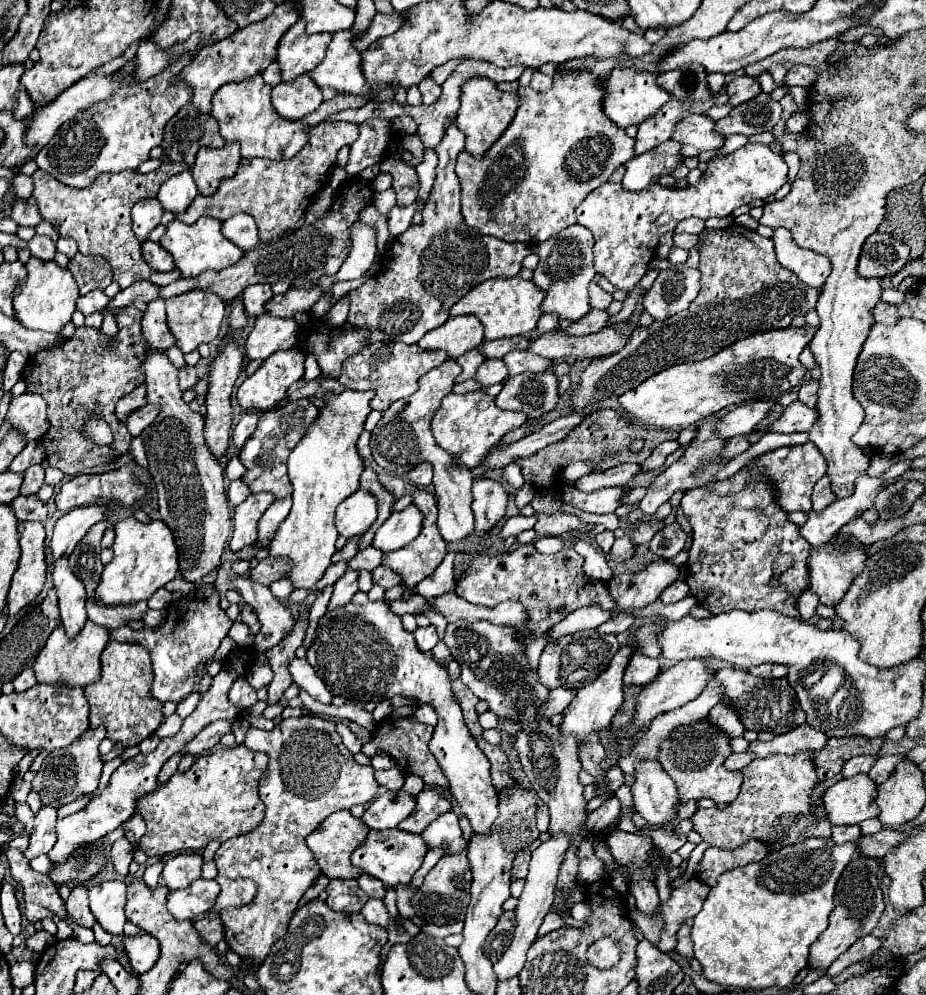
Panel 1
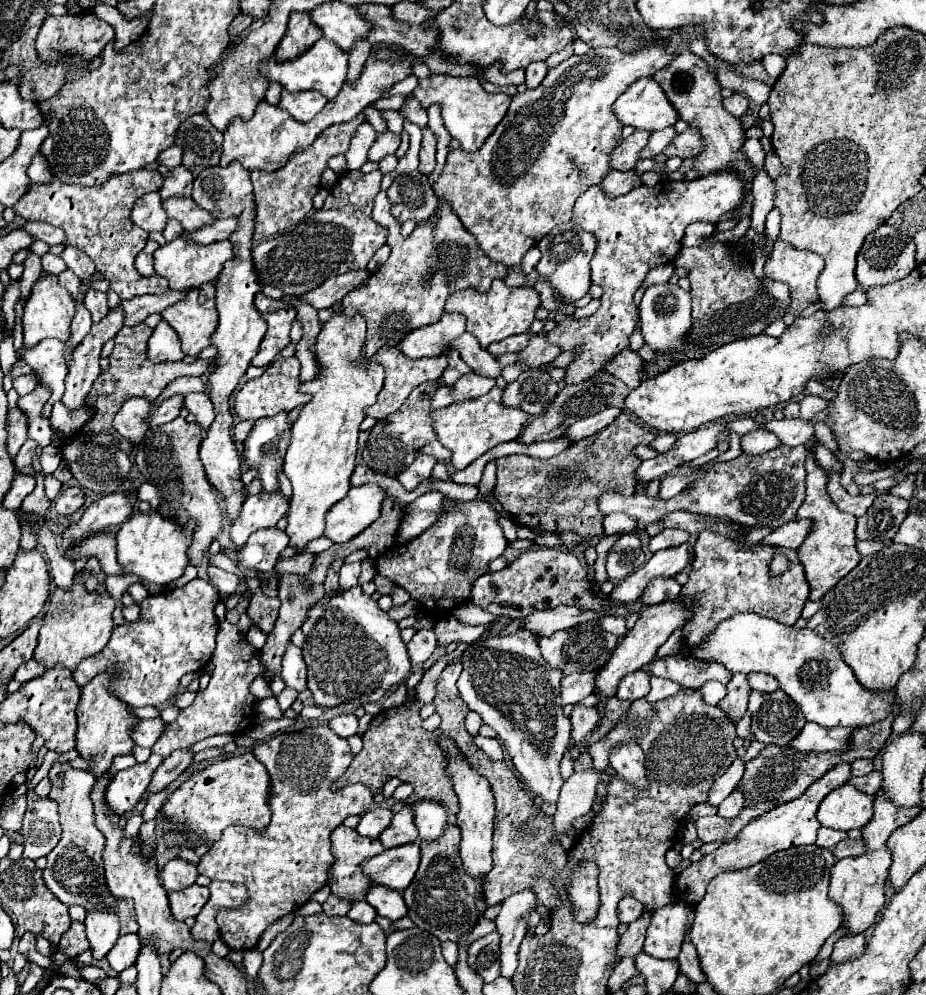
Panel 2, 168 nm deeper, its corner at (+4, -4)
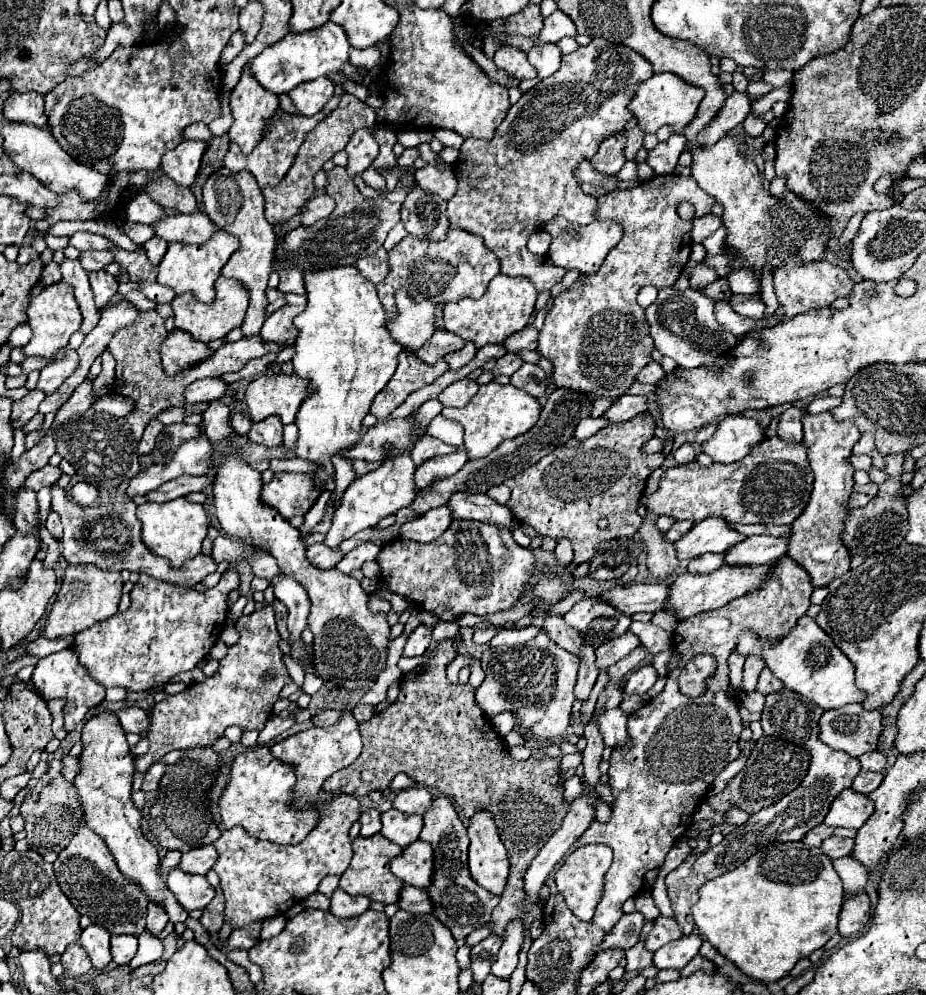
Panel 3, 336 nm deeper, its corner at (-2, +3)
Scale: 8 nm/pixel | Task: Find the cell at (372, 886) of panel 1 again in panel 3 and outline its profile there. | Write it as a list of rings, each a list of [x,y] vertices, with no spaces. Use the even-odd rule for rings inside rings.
[[[404,886],[400,890],[398,908],[404,908],[406,912],[412,912],[412,914],[430,914],[432,912],[432,902],[422,888]]]

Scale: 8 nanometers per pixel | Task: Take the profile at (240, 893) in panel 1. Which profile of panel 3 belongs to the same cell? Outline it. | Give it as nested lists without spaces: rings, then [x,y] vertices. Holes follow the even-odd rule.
[[[216,886],[216,896],[212,898],[212,902],[202,910],[202,916],[200,916],[200,924],[210,932],[218,932],[224,924],[224,894],[222,894],[222,888]]]

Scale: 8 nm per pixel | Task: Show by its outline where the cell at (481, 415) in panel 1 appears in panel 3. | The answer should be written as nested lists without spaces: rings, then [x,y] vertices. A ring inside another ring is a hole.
[[[484,384],[478,394],[464,406],[464,408],[442,408],[440,412],[448,420],[456,420],[464,428],[464,446],[470,460],[482,458],[490,454],[502,440],[516,438],[530,430],[538,416],[540,416],[540,404],[534,396],[530,396],[524,390],[514,388],[512,384]]]

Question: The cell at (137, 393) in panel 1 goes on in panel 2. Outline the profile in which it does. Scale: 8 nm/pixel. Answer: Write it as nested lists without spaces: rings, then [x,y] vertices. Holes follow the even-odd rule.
[[[128,399],[122,409],[118,411],[118,415],[114,417],[114,429],[130,439],[134,445],[138,445],[148,429],[148,417],[150,417],[150,401],[146,399]]]

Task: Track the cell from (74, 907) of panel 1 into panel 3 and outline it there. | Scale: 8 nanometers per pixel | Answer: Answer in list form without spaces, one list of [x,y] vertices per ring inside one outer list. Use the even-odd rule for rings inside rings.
[[[78,942],[70,944],[66,948],[60,962],[64,964],[64,968],[66,968],[64,974],[68,974],[68,976],[82,976],[92,968],[92,962],[88,960],[88,952],[84,952],[84,948],[80,948]]]

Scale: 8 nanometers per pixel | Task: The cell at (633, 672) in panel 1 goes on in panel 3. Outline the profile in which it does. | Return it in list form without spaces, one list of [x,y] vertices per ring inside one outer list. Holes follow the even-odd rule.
[[[640,666],[638,670],[634,670],[624,686],[626,694],[646,694],[658,680],[658,674],[654,670],[654,666]]]

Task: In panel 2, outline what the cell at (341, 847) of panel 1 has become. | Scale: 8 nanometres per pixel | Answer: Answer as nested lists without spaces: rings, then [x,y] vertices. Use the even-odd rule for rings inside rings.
[[[340,825],[334,835],[332,835],[332,851],[334,851],[334,869],[330,871],[330,883],[328,887],[332,889],[332,893],[340,899],[348,899],[348,901],[362,901],[372,885],[372,881],[368,879],[368,875],[364,875],[362,871],[362,863],[378,853],[384,851],[382,843],[378,839],[370,839],[370,837],[362,837],[358,835],[354,829]]]

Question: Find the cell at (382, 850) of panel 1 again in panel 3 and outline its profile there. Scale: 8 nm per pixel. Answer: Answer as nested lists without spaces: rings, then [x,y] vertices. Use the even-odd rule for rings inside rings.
[[[422,840],[412,842],[410,846],[406,846],[402,850],[400,856],[394,856],[390,860],[390,870],[404,884],[410,884],[410,886],[416,886],[416,888],[426,888],[428,882],[430,882],[430,878],[432,878],[432,848],[430,848],[430,844],[422,842]]]

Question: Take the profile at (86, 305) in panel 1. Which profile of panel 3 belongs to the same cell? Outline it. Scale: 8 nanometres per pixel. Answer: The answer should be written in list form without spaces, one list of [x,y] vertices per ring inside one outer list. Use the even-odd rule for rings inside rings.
[[[98,270],[98,272],[90,274],[90,286],[94,290],[94,300],[96,300],[98,310],[102,310],[118,290],[118,284],[116,284],[114,276],[106,274],[104,270]]]

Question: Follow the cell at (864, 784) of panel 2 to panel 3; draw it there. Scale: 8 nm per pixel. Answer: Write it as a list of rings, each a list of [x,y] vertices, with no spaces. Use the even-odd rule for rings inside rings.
[[[860,770],[860,774],[854,778],[854,784],[852,788],[856,792],[862,792],[862,794],[870,794],[872,790],[876,790],[880,786],[880,780],[884,778],[882,772],[868,772],[868,770]]]

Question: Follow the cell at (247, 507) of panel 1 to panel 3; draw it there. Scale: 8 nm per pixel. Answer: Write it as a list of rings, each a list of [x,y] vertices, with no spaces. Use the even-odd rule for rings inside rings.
[[[276,474],[270,484],[262,486],[262,504],[274,508],[284,520],[292,516],[304,516],[314,504],[318,494],[312,488],[310,474]]]

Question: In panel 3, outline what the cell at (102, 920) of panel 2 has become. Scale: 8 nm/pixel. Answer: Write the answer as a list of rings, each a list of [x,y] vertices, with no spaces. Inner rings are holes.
[[[90,924],[84,928],[80,936],[80,944],[92,958],[94,968],[106,968],[110,964],[110,932],[106,928],[98,928],[98,924]]]

